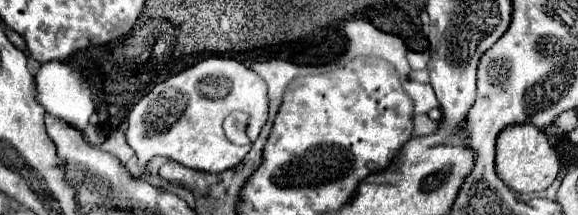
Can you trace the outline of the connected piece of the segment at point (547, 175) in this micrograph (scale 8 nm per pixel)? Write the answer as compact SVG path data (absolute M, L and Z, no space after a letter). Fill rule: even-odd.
M512 125L498 135L496 143L496 173L516 193L536 193L552 185L560 171L556 151L546 139L546 133L534 125Z

